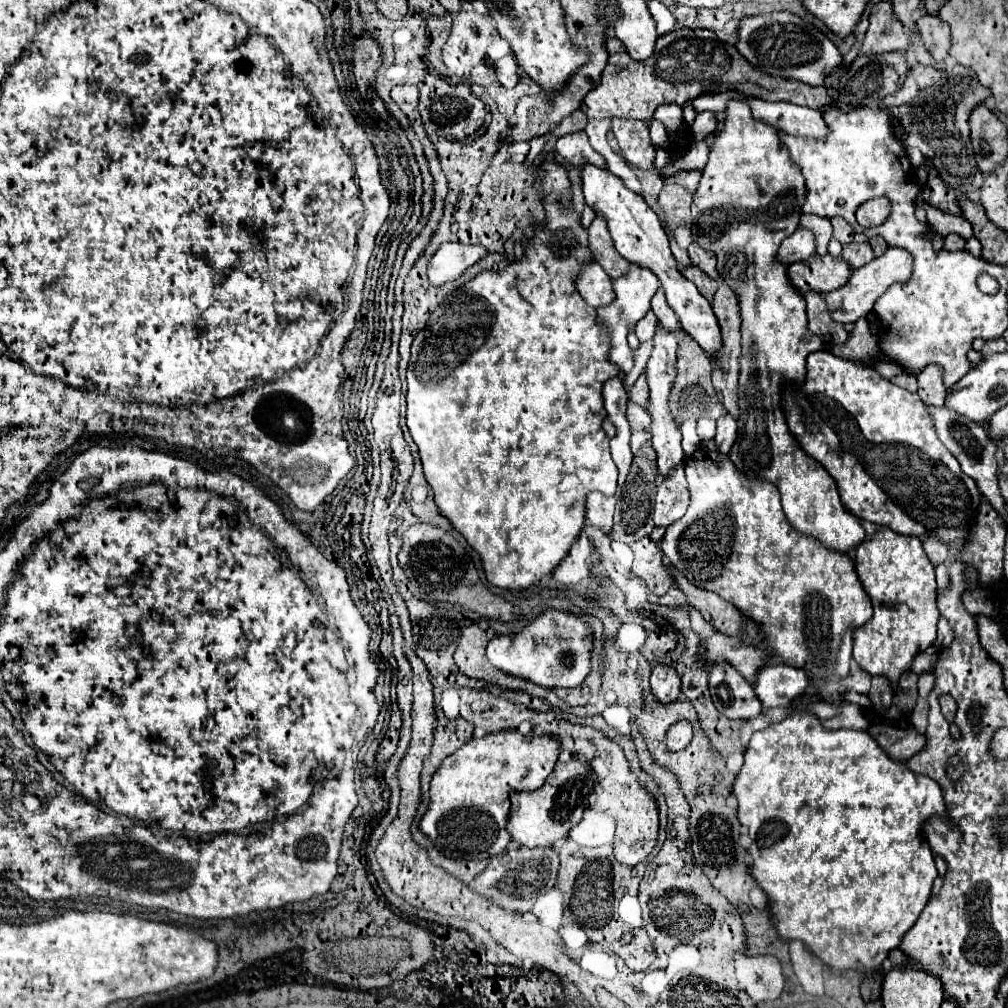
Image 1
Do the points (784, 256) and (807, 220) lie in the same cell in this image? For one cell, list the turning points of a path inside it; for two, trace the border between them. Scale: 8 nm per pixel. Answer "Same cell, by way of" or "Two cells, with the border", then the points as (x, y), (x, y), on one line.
Two cells, with the border (799, 228), (807, 228), (807, 230), (813, 231), (815, 239), (815, 254)

